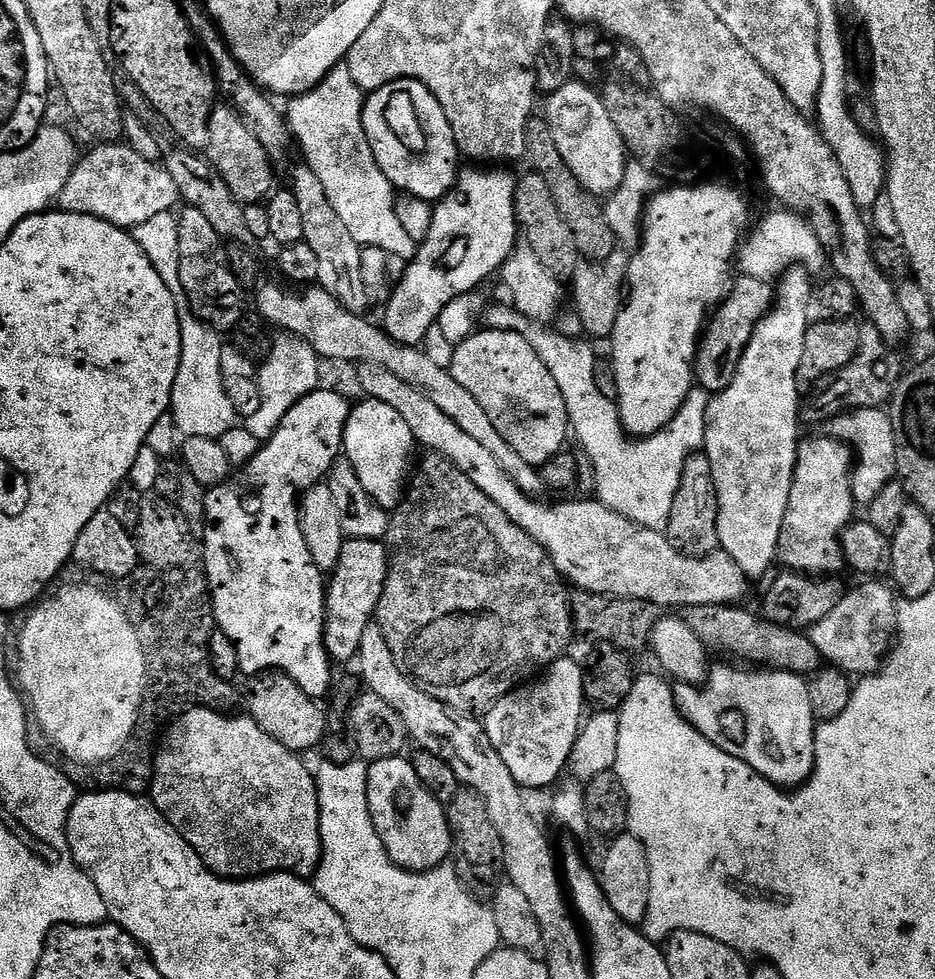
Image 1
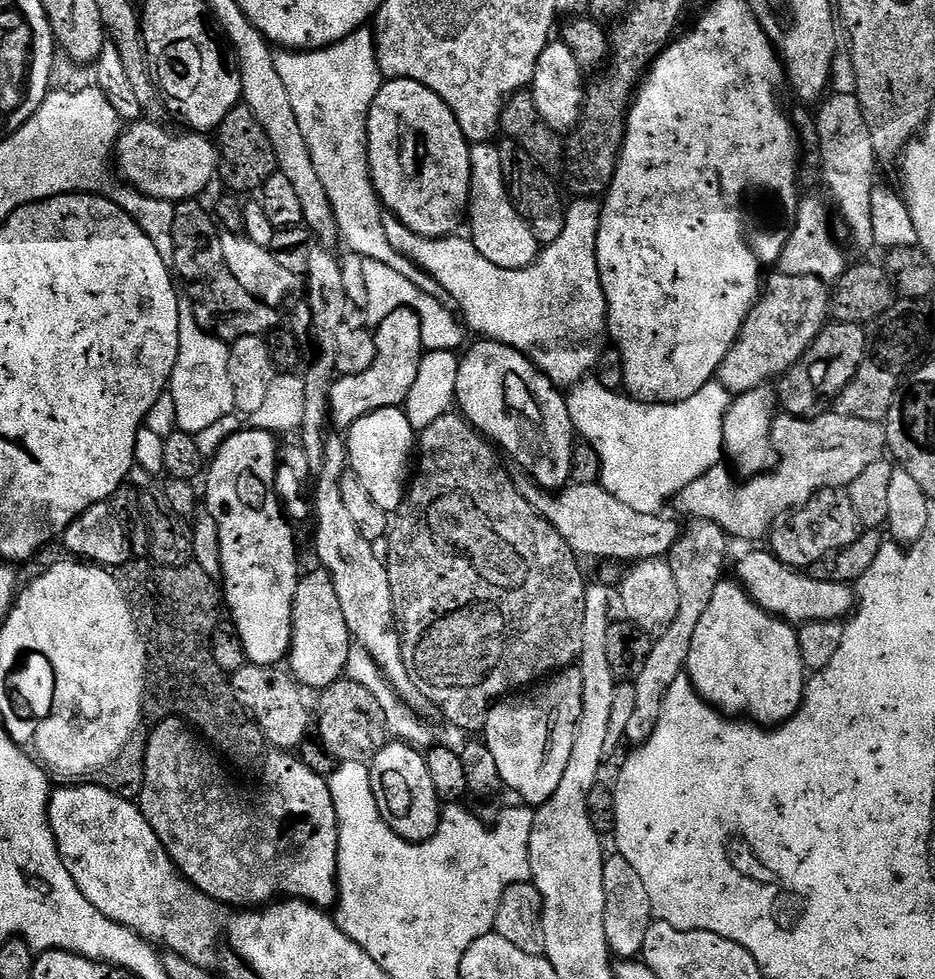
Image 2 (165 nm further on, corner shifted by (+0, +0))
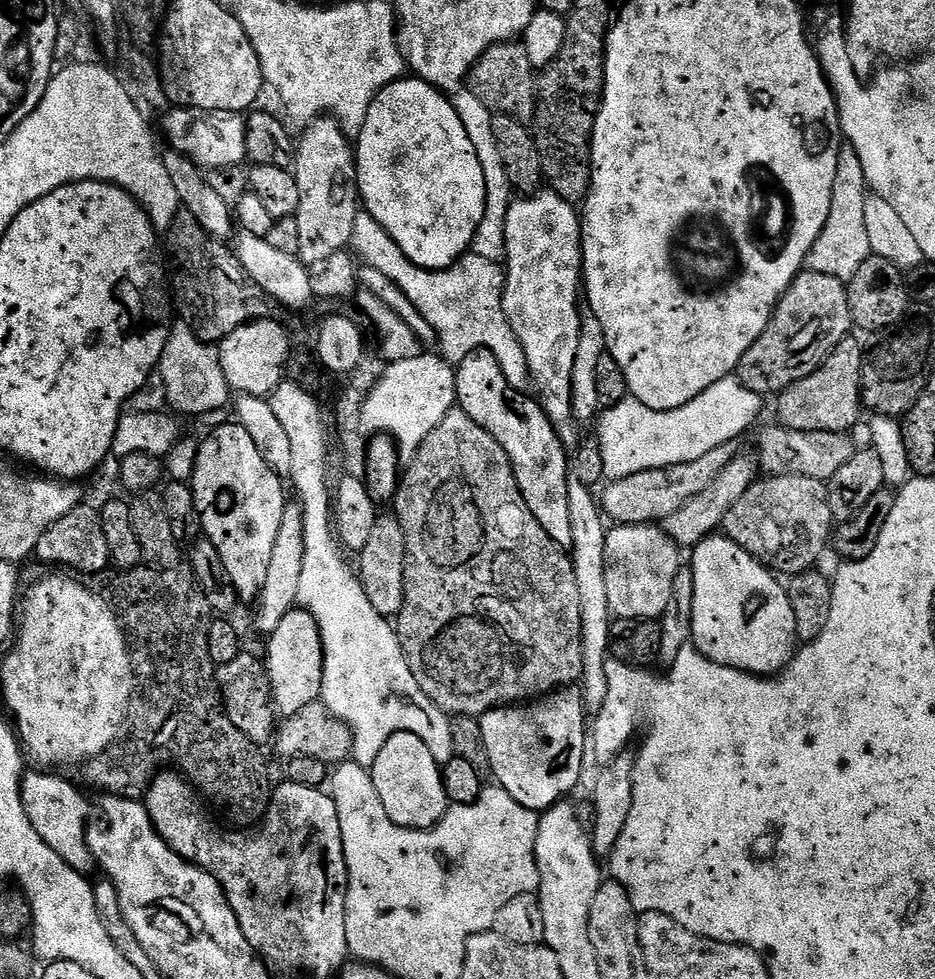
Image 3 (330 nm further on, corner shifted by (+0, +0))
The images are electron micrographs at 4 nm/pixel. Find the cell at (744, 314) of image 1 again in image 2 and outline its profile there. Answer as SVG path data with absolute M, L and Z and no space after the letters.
M779 270L767 277L763 292L747 315L734 346L727 351L716 382L733 397L775 381L806 354L818 334L830 323L832 293L829 285L813 276L791 276Z

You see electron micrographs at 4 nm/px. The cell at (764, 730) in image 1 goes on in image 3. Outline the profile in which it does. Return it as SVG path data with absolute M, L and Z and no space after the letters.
M723 534L708 535L691 549L690 555L694 582L691 643L706 659L727 668L751 672L753 676L783 672L798 648L787 587Z

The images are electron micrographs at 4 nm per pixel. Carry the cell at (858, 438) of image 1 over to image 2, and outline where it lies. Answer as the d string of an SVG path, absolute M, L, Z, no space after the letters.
M834 410L827 412L806 420L785 412L777 415L772 422L771 430L772 445L777 454L777 463L772 472L751 477L744 482L744 485L737 486L730 476L732 472L727 465L712 467L706 474L696 478L694 482L690 482L677 493L674 497L677 510L686 516L685 518L714 522L735 541L738 539L754 542L763 537L765 539L784 516L812 500L820 490L847 489L868 466L883 459L887 449L887 431L881 424L866 422L865 419L860 418L846 418L845 415L839 415Z

